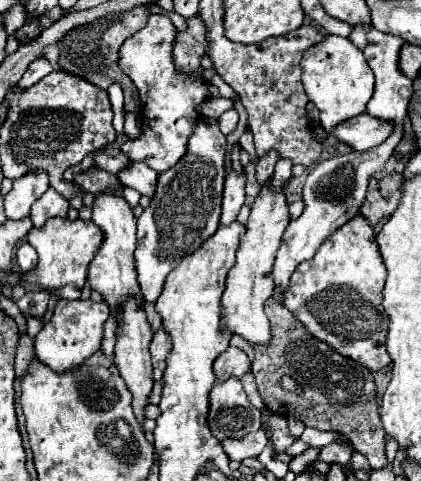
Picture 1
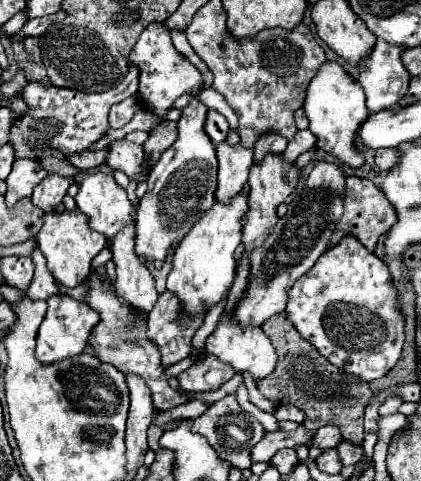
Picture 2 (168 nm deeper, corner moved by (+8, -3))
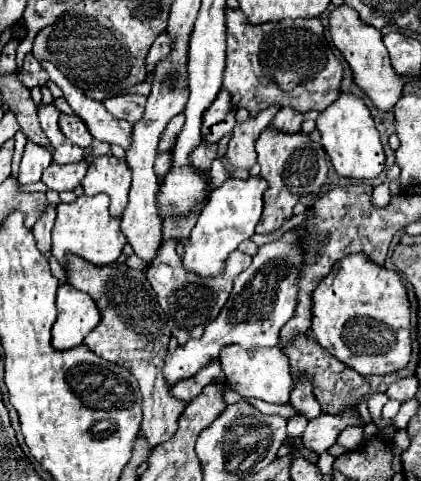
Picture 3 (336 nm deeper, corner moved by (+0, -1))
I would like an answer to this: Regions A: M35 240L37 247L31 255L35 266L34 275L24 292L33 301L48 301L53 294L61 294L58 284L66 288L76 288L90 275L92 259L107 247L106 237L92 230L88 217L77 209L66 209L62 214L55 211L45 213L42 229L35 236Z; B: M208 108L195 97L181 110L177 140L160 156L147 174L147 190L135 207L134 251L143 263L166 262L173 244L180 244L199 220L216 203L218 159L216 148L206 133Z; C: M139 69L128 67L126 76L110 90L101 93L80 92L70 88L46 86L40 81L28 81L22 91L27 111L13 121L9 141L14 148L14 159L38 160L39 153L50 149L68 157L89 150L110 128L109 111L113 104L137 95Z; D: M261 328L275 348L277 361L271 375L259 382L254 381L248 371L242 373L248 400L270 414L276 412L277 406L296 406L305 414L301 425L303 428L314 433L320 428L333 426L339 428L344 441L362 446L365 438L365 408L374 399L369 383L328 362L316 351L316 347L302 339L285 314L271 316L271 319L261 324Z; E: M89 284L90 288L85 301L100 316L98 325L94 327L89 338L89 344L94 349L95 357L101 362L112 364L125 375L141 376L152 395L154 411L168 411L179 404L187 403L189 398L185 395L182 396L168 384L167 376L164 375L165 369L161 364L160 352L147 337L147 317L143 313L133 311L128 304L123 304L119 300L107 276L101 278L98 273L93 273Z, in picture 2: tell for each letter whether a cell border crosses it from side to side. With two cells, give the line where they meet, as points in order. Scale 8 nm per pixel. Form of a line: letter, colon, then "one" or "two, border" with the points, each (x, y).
A: two, border (37, 246), (45, 259), (47, 269), (58, 283)
B: one
C: one
D: two, border (257, 382), (257, 389), (276, 406)
E: one

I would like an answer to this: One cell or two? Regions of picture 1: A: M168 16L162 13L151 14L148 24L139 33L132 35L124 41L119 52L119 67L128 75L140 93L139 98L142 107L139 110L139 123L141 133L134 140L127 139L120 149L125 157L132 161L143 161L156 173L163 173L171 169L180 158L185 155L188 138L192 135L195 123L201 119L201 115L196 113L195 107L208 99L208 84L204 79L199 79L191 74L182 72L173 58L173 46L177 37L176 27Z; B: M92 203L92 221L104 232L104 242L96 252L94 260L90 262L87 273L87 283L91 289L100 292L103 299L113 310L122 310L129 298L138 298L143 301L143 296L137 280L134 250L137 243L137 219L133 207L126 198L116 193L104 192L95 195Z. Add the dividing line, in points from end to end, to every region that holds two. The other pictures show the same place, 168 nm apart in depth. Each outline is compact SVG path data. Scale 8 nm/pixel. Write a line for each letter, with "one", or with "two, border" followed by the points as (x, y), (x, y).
A: one
B: one

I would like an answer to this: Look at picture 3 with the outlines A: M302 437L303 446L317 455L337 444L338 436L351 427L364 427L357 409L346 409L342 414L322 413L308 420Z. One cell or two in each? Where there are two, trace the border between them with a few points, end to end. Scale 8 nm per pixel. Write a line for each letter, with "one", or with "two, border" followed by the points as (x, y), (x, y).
A: one

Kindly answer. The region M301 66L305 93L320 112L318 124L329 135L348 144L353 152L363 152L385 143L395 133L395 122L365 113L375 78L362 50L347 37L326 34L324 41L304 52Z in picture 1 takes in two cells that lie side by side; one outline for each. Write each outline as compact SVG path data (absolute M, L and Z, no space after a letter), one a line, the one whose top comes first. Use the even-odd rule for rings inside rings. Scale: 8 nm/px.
M326 34L324 41L304 52L301 66L305 93L320 112L318 124L329 135L337 125L365 113L374 94L375 78L362 50L347 37Z
M362 113L352 117L352 120L337 125L335 132L330 135L348 144L353 152L363 152L385 143L393 133L395 133L395 122Z

